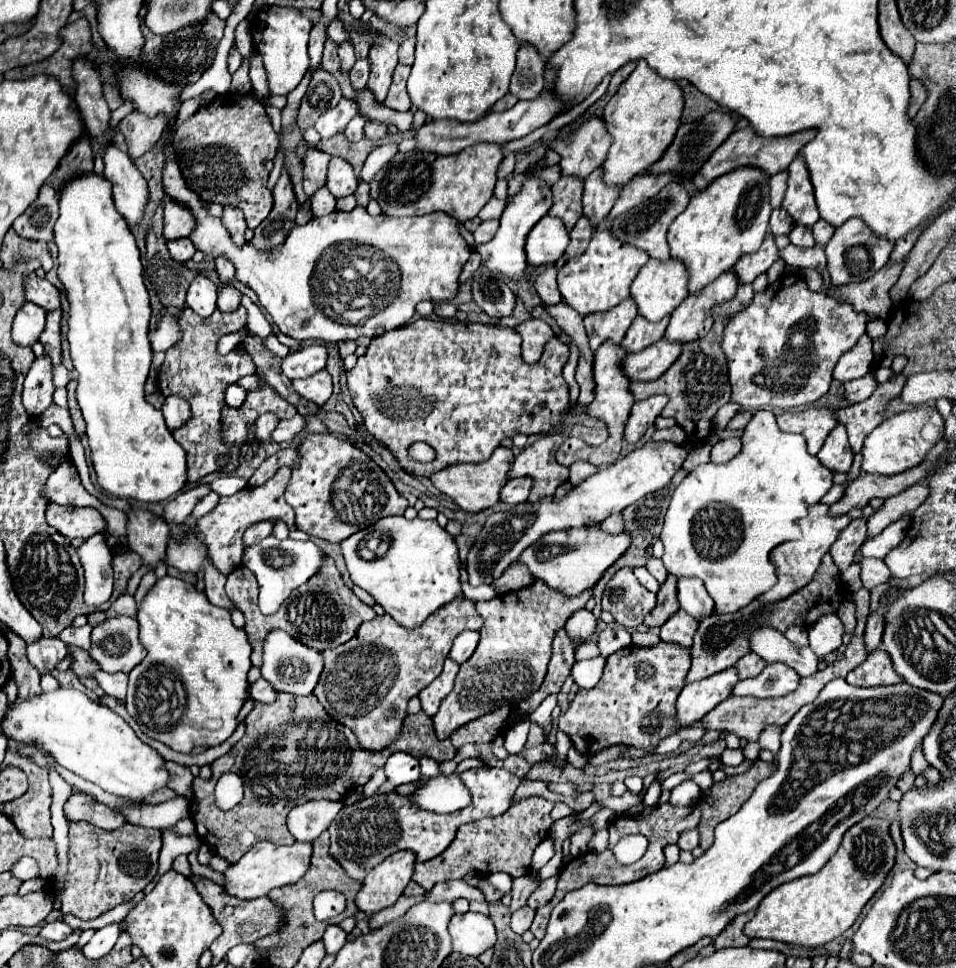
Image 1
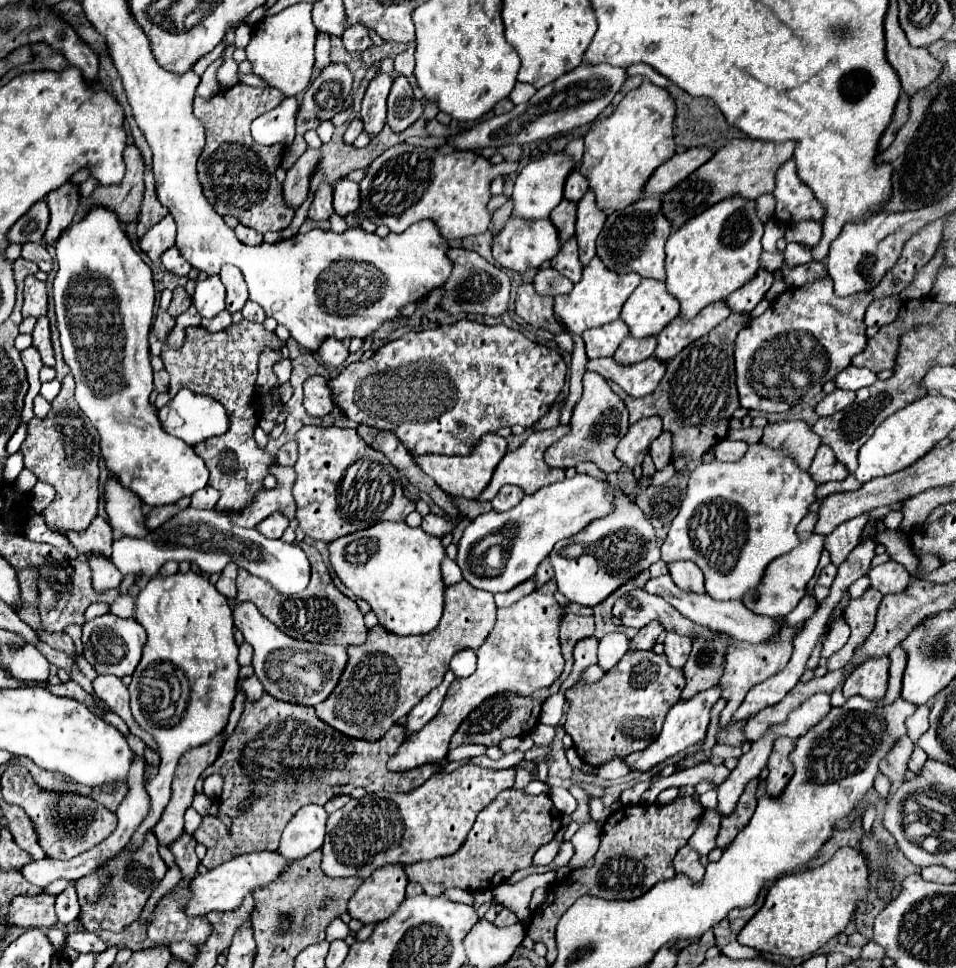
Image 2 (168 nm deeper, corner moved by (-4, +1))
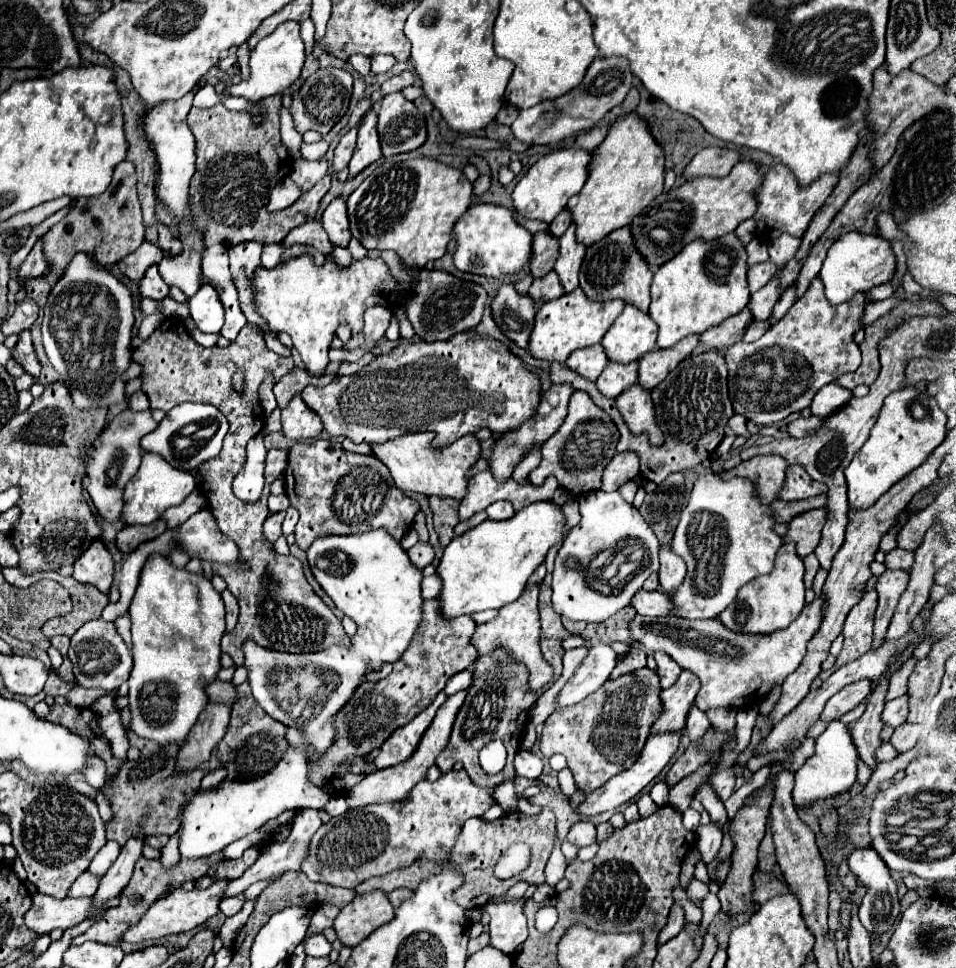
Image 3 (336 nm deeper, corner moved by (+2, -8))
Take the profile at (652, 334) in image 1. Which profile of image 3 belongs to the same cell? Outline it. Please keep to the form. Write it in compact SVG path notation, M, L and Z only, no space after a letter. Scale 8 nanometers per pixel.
M608 363L596 381L598 391L608 399L616 399L622 391L636 385L636 367L638 363L628 363L628 365Z

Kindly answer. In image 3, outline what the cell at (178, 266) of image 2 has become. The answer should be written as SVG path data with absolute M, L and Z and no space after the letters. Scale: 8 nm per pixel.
M152 265L144 279L140 281L140 297L150 297L150 299L164 299L168 295L168 285L160 279L160 273L158 273L158 267Z

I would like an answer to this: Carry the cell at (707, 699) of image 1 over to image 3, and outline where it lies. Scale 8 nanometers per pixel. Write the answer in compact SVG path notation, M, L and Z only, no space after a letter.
M678 731L676 735L654 735L654 737L648 737L642 753L640 753L640 759L626 771L614 775L608 783L604 783L604 787L596 789L594 793L590 793L580 805L578 805L578 813L582 817L594 817L594 815L600 815L604 811L612 811L624 803L628 803L630 799L634 799L636 795L642 793L642 789L652 781L656 779L656 775L668 765L668 761L672 759L672 755L676 753L678 745L680 745L680 737L682 737L684 731Z

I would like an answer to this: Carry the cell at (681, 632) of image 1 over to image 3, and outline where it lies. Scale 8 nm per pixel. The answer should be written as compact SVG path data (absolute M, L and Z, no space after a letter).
M658 651L654 655L656 663L658 663L658 677L660 677L660 687L662 689L668 689L670 685L674 685L678 681L678 675L680 675L680 667L676 665L676 661L670 657L670 655L664 655L662 651Z

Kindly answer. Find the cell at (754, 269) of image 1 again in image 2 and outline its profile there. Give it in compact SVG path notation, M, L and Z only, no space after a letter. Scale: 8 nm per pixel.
M758 268L756 276L750 282L728 296L728 306L732 308L732 312L752 312L760 298L770 290L772 282L772 274L766 268Z

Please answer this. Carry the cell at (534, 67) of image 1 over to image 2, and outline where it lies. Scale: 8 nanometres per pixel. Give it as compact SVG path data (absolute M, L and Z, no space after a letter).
M516 82L514 90L510 92L510 100L514 104L522 104L522 102L528 102L532 96L536 94L536 88L532 84L524 84L524 82Z

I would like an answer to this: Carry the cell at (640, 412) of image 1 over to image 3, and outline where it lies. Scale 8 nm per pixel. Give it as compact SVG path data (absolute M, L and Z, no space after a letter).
M616 453L612 463L604 469L602 491L616 491L620 485L628 483L638 475L638 459L632 453Z

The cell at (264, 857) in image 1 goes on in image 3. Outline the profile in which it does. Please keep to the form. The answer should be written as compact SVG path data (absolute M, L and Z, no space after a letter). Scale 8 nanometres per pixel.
M216 881L208 889L194 887L192 891L184 891L182 887L180 889L174 889L166 897L158 899L142 915L142 919L134 927L130 927L128 931L124 931L122 937L120 937L120 941L140 943L140 941L152 941L152 939L160 939L160 937L166 937L166 935L174 935L174 933L184 933L184 931L196 929L198 925L206 923L210 917L214 917L218 913L218 905L222 901L222 891L224 891L226 883L228 881Z

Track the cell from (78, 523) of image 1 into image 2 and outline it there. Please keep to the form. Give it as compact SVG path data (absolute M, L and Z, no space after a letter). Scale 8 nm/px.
M96 516L90 526L82 532L74 532L74 530L68 530L66 532L70 542L76 546L78 554L86 554L86 552L100 552L104 556L110 556L110 546L112 546L112 526Z

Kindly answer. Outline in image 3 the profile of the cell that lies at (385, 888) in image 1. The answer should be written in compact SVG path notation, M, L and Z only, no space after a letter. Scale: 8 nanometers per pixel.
M382 891L356 895L352 903L344 905L334 919L334 931L344 947L356 947L372 931L392 921L394 909Z

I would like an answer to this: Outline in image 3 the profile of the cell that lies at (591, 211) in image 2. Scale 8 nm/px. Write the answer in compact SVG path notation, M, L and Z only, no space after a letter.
M570 225L568 231L560 237L560 255L554 265L554 271L558 273L560 283L564 287L564 293L572 293L578 287L578 271L580 271L580 263L586 251L582 243L576 243L574 231L576 229Z

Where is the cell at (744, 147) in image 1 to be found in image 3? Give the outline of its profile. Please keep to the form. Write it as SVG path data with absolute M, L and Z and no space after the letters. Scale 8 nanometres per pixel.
M740 161L730 171L730 175L722 179L694 177L684 181L682 185L672 187L670 191L660 193L630 223L634 247L644 257L650 271L656 271L668 259L678 255L690 241L712 241L726 233L732 233L742 221L750 219L756 213L754 191L760 187L762 179L764 175L760 173L756 163Z

